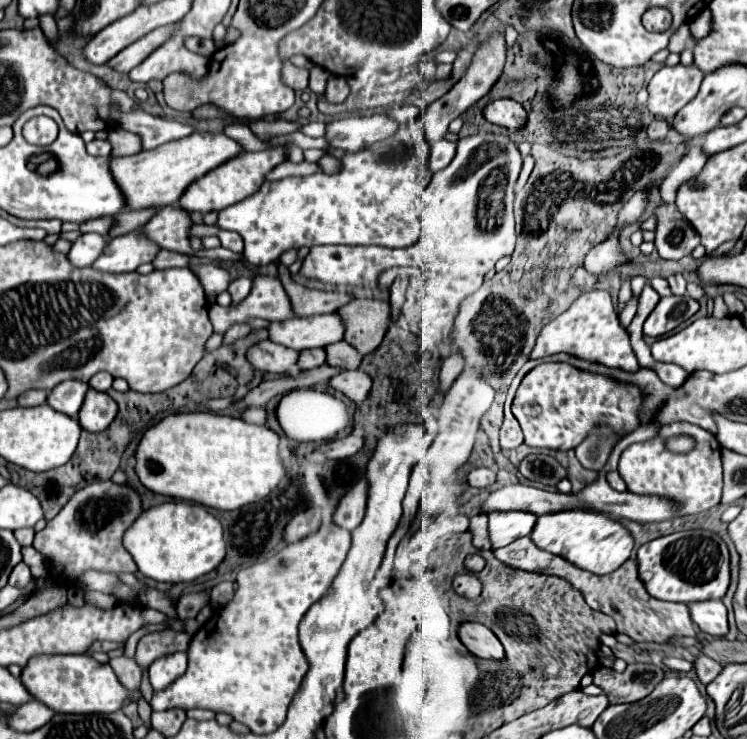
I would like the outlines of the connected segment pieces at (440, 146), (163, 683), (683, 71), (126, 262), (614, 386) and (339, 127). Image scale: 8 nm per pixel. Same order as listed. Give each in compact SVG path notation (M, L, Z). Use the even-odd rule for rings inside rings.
M446 139L434 143L434 145L430 147L428 171L430 171L430 173L436 173L436 171L444 169L444 167L452 161L454 153L456 153L456 143L450 143L450 141L446 141Z
M184 651L158 657L158 659L150 665L150 669L148 669L152 687L154 687L154 689L168 687L168 683L172 683L176 677L180 677L180 675L186 671L186 663L188 663L188 655L186 655Z
M694 65L662 67L648 83L648 111L670 123L674 115L696 97L702 77L704 73Z
M134 231L122 237L114 237L104 247L102 255L92 263L96 271L106 273L130 273L138 265L150 263L158 253L158 247L152 247L148 239L140 239Z
M540 363L522 379L512 413L518 419L524 443L552 451L568 451L582 443L596 427L606 427L624 435L640 425L640 409L646 395L640 385L624 383L610 375L578 371L570 363Z
M384 113L346 117L328 123L326 139L330 139L332 147L340 147L344 151L362 151L378 141L392 137L402 125L390 119Z

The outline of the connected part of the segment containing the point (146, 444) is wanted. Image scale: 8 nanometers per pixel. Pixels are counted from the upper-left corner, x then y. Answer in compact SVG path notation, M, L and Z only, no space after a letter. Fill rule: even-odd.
M178 413L162 419L144 433L136 449L136 473L142 485L154 493L194 501L220 511L234 511L264 499L284 479L286 467L278 453L278 441L280 437L268 427L246 423L240 417L214 413Z

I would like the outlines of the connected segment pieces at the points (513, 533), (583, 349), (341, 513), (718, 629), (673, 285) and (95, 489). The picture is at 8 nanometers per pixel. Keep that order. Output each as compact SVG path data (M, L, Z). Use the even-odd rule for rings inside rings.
M490 511L490 541L492 547L504 547L516 541L518 537L526 537L532 533L536 525L536 515L528 511Z
M590 291L580 295L566 313L548 323L538 335L532 359L554 355L560 351L576 353L588 361L598 361L608 367L622 367L626 371L636 371L636 367L640 367L630 345L630 335L622 327L618 313L614 311L612 297L606 291Z
M362 479L342 497L334 513L334 525L346 531L354 531L362 523L364 511L366 511L366 487L368 483Z
M720 599L690 603L688 607L692 621L698 625L700 631L716 637L724 637L728 633L728 611Z
M680 273L670 275L668 277L668 283L670 283L670 289L672 289L674 295L684 295L686 293L686 279Z
M94 481L84 489L76 491L72 499L64 505L64 509L48 521L46 529L36 533L32 547L40 551L50 567L48 575L54 583L66 583L74 587L78 577L86 571L100 573L138 573L138 567L132 555L124 549L122 537L140 513L142 513L140 493L132 485L116 485L112 481Z

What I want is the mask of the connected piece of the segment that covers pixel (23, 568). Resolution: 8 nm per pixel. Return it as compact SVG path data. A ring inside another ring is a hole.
M18 563L18 565L14 567L14 571L10 573L8 585L14 585L14 587L26 587L30 579L32 579L32 575L30 575L28 565L26 565L26 563Z

